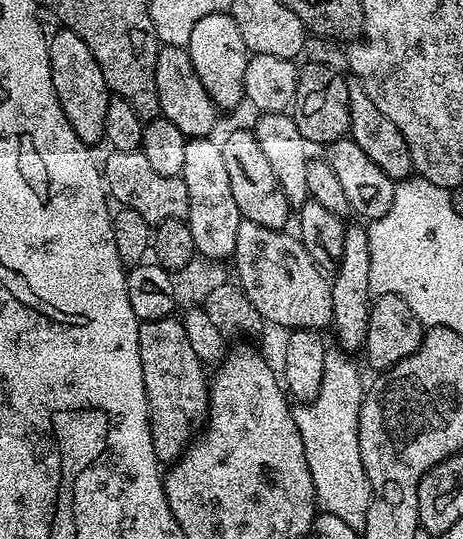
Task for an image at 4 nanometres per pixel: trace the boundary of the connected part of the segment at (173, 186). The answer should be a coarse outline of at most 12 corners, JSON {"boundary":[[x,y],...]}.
{"boundary":[[141,151],[107,152],[109,196],[151,226],[185,221],[188,187]]}

